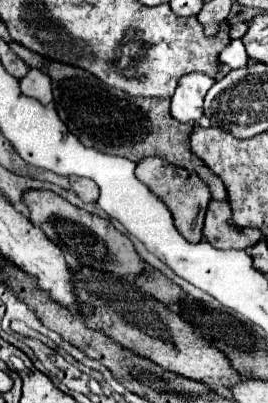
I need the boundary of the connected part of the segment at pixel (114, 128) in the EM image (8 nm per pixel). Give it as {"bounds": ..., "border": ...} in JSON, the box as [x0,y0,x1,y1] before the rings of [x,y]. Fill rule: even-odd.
{"bounds":[51,61,227,201],"border":[[[51,61],[51,79],[53,79],[53,103],[67,125],[67,129],[87,147],[93,147],[107,155],[121,155],[135,163],[145,157],[157,155],[157,137],[159,137],[159,157],[179,165],[191,173],[197,173],[211,189],[211,197],[217,201],[227,199],[227,191],[223,181],[209,171],[195,155],[189,155],[189,131],[193,125],[209,127],[209,119],[203,117],[201,121],[193,123],[179,123],[169,115],[169,99],[155,99],[155,97],[131,97],[121,89],[109,87],[101,83],[95,75],[79,69],[75,65]],[[145,117],[145,123],[143,123]]]}

